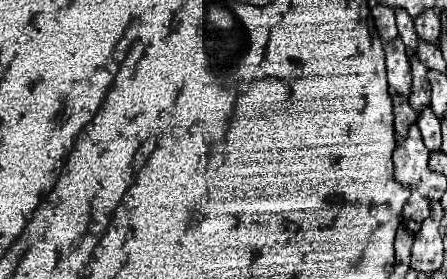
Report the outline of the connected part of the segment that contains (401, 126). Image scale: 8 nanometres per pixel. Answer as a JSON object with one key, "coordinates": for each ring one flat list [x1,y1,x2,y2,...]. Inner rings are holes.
{"coordinates":[[392,95,394,101,394,127,396,127,396,135,406,135,408,125,412,125,418,117,418,113,410,107,408,99,404,99,402,95]]}

